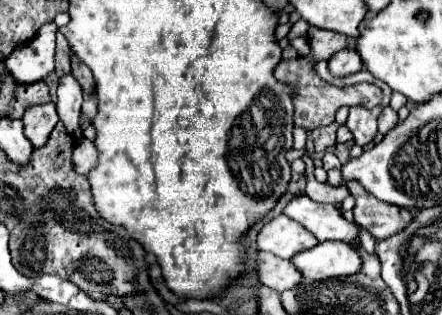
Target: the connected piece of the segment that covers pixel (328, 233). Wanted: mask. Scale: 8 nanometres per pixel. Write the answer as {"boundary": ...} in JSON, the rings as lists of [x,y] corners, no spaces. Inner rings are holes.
{"boundary":[[[300,195],[290,199],[290,203],[282,211],[290,219],[298,221],[304,229],[308,229],[318,241],[328,239],[340,239],[340,241],[352,241],[358,235],[356,223],[344,219],[340,211],[336,211],[334,205],[312,201],[308,195]]]}

